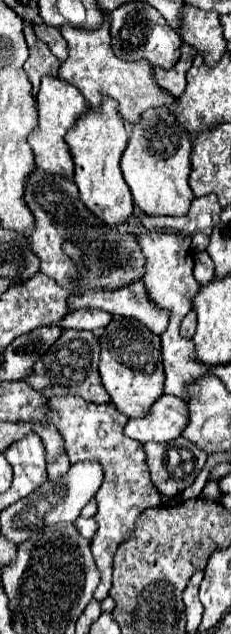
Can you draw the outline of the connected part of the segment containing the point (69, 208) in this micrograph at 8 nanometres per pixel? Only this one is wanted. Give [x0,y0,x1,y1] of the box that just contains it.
[25,169,145,293]

